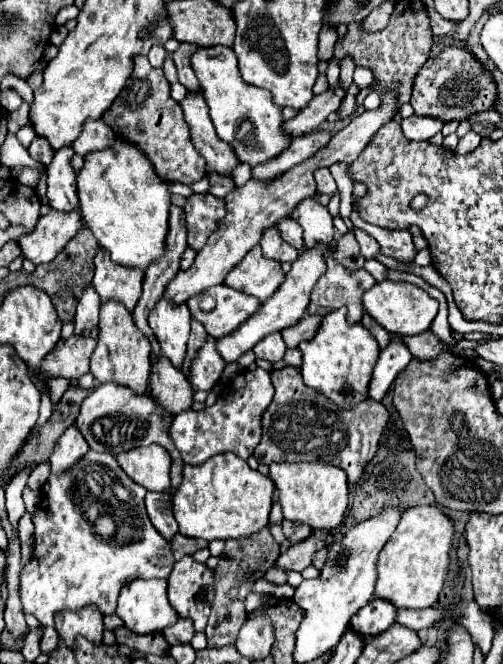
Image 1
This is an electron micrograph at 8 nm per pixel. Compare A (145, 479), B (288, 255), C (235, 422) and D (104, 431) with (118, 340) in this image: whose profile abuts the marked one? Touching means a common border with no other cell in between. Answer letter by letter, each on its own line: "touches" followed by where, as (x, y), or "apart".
A: apart
B: apart
C: apart
D: touches (124, 386)

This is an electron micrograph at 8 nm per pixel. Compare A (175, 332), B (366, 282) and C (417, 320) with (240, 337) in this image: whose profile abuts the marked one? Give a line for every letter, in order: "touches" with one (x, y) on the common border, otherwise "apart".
A: apart
B: touches (318, 279)
C: apart

